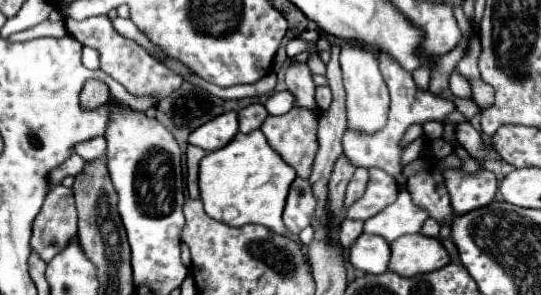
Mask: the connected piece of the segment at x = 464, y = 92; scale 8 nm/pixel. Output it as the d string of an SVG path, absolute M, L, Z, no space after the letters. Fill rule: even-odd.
M455 75L455 79L451 79L449 83L451 83L453 95L457 95L457 97L471 97L471 87L469 87L469 83L467 83L465 79L461 79L459 75Z

